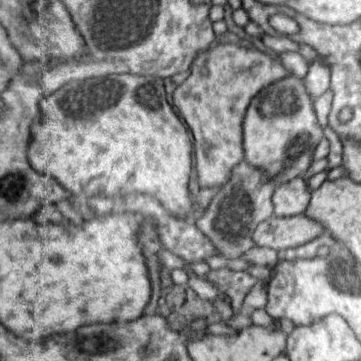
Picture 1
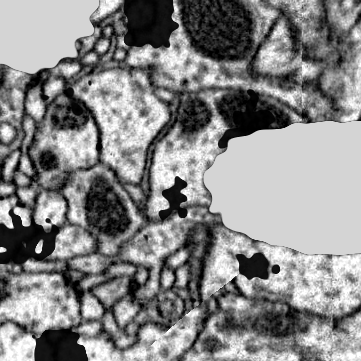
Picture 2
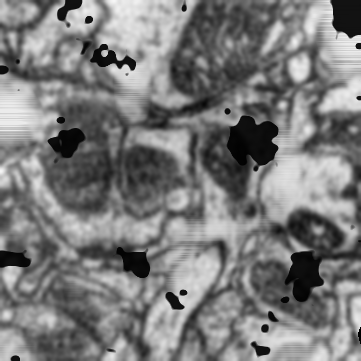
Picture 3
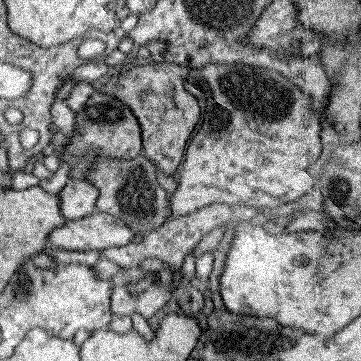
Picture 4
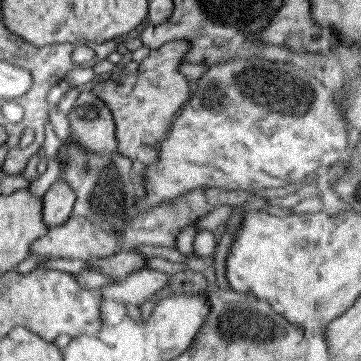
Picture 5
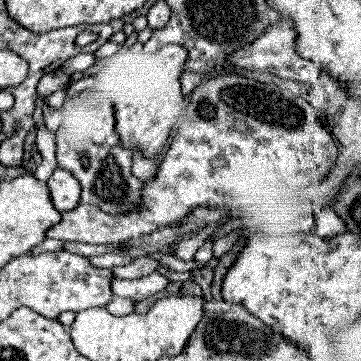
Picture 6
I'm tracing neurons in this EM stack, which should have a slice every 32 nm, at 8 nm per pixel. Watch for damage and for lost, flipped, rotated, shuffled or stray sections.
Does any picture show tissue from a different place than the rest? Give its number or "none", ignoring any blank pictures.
3

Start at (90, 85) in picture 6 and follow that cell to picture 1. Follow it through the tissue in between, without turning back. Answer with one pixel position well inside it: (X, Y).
(279, 134)

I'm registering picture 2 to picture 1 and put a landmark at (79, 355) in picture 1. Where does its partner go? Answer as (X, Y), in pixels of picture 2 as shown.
(292, 333)

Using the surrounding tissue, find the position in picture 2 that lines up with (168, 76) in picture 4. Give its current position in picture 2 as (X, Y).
(140, 81)

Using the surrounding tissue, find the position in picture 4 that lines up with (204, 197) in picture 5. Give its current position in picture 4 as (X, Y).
(208, 215)

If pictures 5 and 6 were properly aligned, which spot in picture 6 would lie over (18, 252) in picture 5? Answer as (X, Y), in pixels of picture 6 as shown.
(30, 237)

